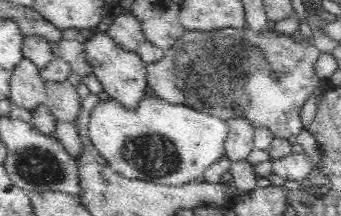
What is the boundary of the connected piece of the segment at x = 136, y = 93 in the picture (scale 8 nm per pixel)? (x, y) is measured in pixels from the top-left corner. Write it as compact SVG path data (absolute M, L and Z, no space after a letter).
M107 32L97 33L84 42L85 56L92 68L92 73L98 78L106 97L116 100L127 110L135 110L145 96L146 62L137 54L119 46Z

